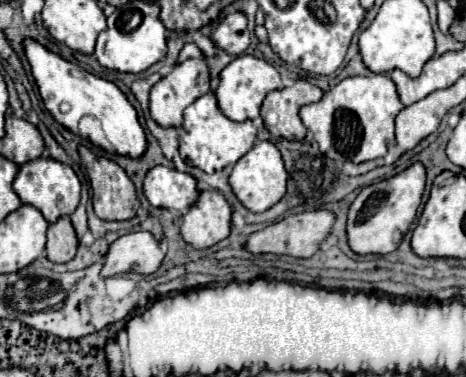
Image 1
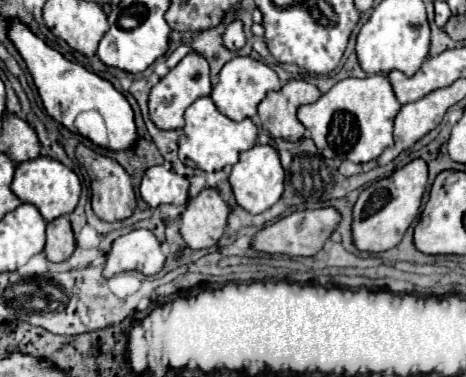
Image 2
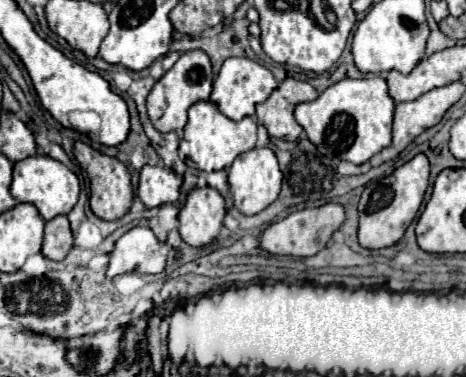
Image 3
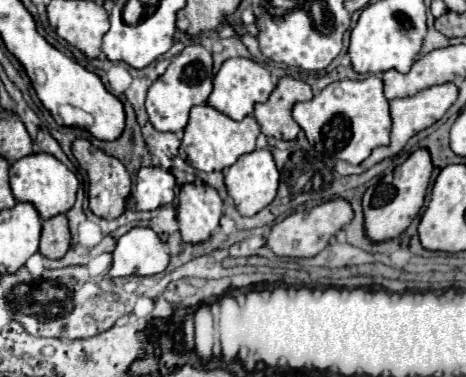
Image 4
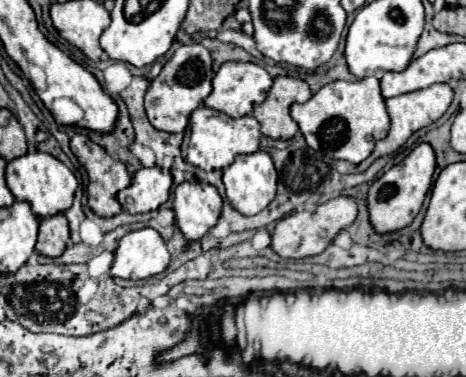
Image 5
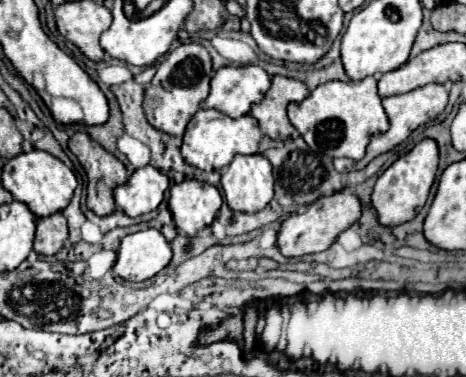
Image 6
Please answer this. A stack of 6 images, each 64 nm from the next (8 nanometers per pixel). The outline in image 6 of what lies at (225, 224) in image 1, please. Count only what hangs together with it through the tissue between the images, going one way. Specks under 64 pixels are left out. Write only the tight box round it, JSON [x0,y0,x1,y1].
[168,180,222,236]

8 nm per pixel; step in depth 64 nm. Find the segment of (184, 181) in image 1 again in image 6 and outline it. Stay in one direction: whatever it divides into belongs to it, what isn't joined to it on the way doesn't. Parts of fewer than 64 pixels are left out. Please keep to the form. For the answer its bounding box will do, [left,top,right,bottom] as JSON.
[114,166,170,216]

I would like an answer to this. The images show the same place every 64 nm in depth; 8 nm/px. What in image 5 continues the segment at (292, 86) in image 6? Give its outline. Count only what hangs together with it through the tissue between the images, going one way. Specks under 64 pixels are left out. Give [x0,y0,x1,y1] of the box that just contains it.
[254,76,312,140]

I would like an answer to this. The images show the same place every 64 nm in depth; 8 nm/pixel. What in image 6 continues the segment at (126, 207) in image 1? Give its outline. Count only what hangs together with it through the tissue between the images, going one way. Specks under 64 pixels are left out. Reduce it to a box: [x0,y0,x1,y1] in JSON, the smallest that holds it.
[68,132,128,216]

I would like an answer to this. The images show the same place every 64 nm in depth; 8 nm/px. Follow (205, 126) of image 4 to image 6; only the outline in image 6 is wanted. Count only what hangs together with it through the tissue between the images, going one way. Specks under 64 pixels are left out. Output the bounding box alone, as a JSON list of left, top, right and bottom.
[182,110,260,170]

